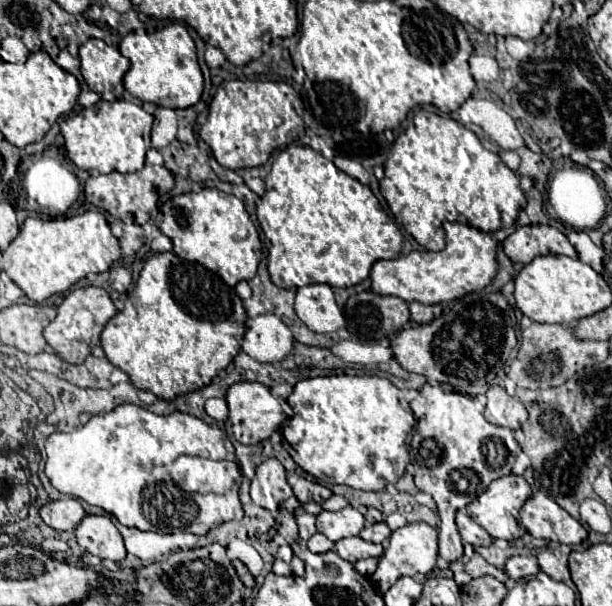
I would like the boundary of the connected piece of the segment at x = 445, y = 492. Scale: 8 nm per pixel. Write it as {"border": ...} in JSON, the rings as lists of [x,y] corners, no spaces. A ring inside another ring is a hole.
{"border":[[[425,384],[419,390],[419,396],[409,404],[417,424],[415,424],[415,434],[411,440],[411,464],[415,468],[415,486],[421,492],[427,492],[433,496],[433,500],[437,502],[437,512],[441,518],[439,524],[439,556],[443,560],[447,560],[449,564],[455,562],[457,558],[463,556],[463,544],[455,526],[455,512],[459,508],[465,508],[471,500],[477,498],[479,492],[485,492],[485,488],[511,472],[515,456],[519,452],[519,446],[513,438],[513,432],[509,428],[501,428],[495,424],[489,424],[483,416],[485,404],[473,396],[463,396],[459,392],[445,392],[439,386],[431,386]]]}

